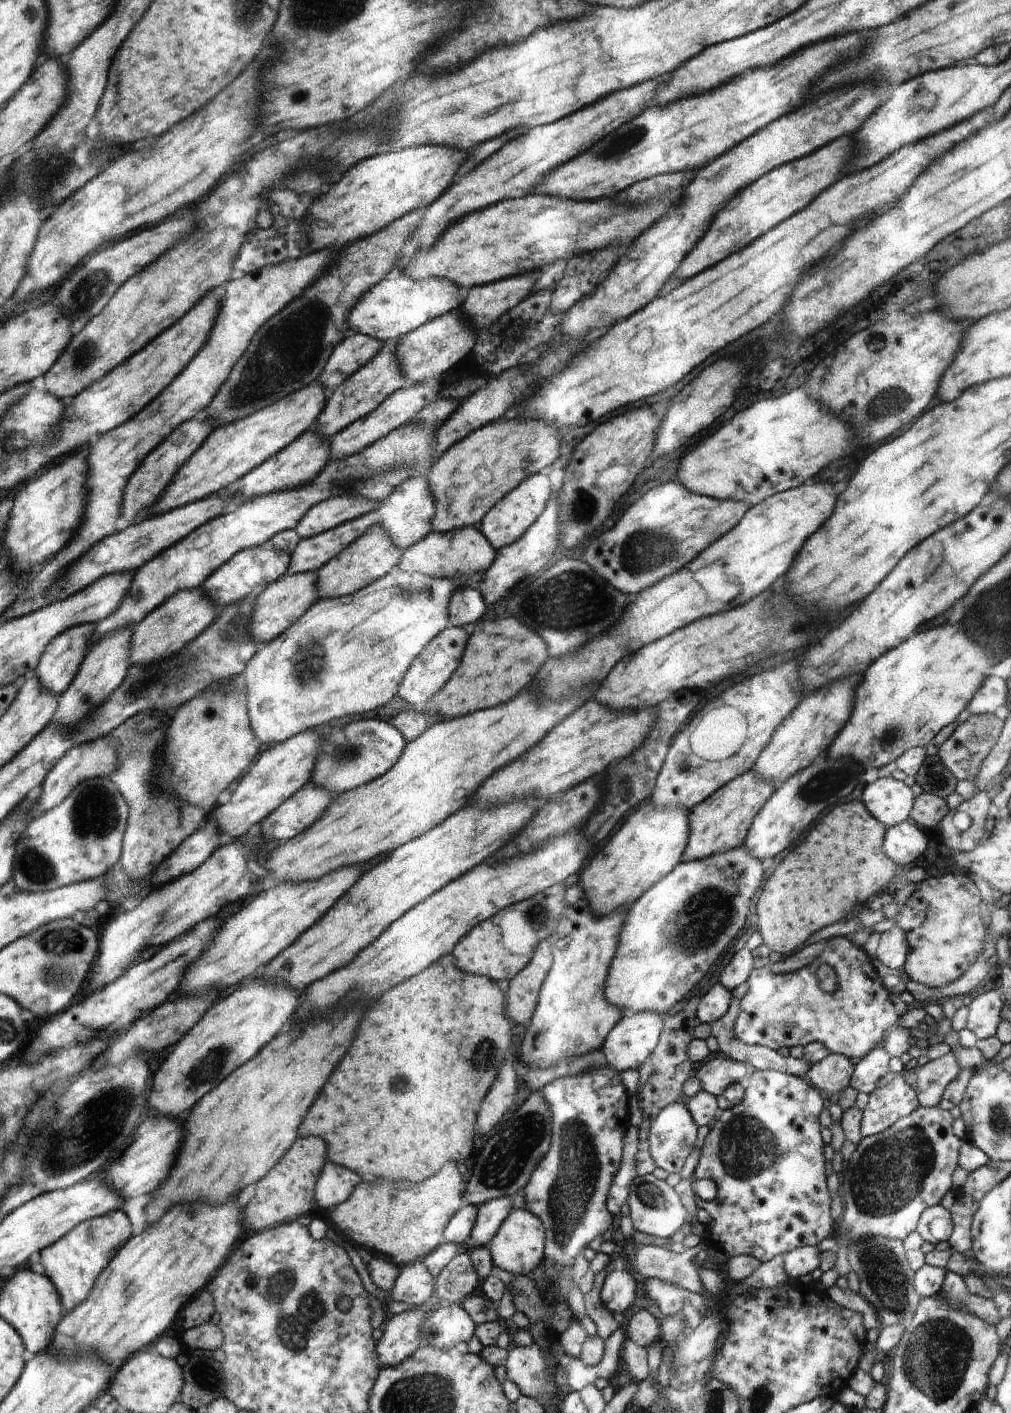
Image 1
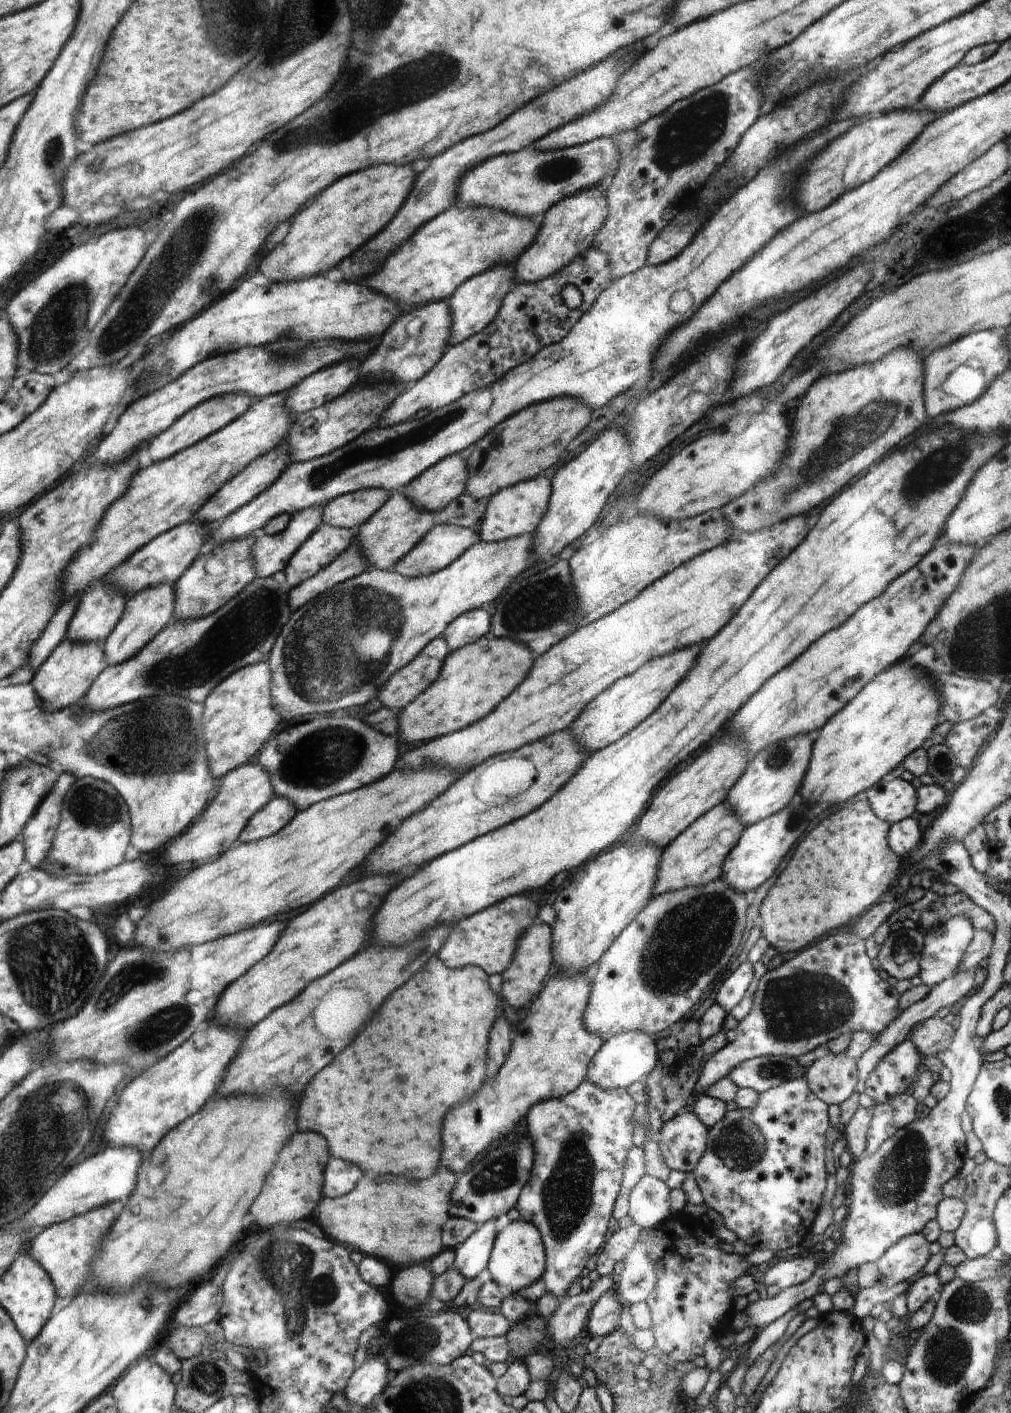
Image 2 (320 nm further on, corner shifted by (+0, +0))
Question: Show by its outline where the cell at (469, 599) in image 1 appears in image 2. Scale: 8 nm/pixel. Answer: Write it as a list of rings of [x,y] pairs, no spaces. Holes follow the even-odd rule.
[[[484,609],[466,611],[458,620],[453,621],[450,628],[446,627],[446,636],[443,639],[448,641],[449,647],[454,651],[490,634],[492,619]]]

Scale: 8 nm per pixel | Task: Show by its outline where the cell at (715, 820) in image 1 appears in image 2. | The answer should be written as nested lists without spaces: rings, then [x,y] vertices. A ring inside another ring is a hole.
[[[724,802],[705,812],[682,835],[661,852],[657,864],[651,899],[688,887],[713,883],[721,878],[722,867],[745,832],[745,823]]]

